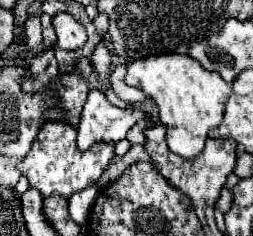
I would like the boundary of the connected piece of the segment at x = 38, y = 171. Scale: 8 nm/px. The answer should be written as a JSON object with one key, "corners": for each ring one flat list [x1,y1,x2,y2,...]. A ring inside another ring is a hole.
{"corners":[[45,122,45,126,41,126,37,138,33,140,29,154,21,160,19,170,23,176,27,176,29,186,37,188,43,196,49,196,53,192,53,194,61,194,63,198,69,198,75,192,95,184,111,158,113,158,111,144,101,144,101,150,81,152,75,144,73,128,69,124]]}

